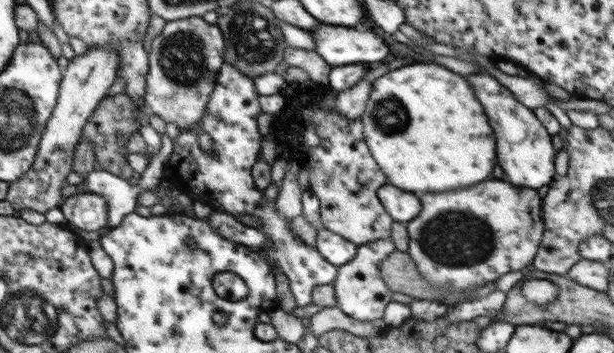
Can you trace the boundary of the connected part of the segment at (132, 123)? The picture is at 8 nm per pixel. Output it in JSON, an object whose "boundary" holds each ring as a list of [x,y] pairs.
{"boundary":[[[125,93],[107,95],[97,105],[91,118],[87,120],[83,133],[81,133],[81,141],[89,141],[95,145],[96,170],[109,172],[127,181],[134,174],[125,157],[125,154],[128,153],[127,148],[125,148],[125,141],[127,141],[129,133],[139,130],[137,107],[132,103],[132,100]]]}

